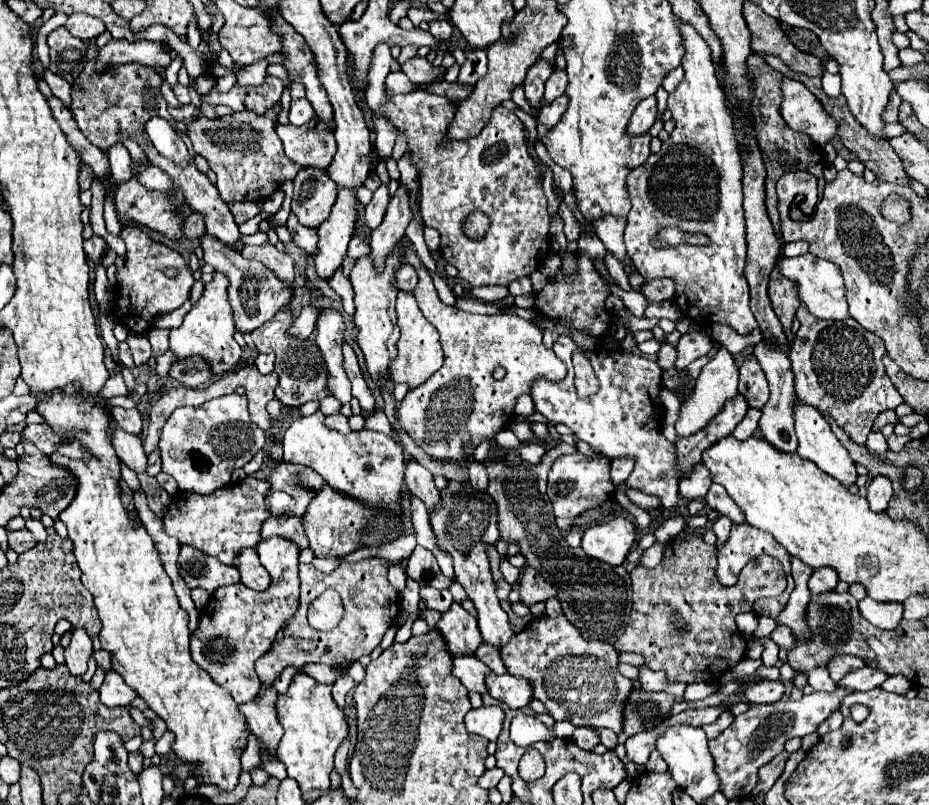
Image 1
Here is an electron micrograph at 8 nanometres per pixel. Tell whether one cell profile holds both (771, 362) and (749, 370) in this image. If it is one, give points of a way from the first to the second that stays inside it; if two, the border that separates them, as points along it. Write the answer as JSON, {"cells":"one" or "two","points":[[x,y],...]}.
{"cells":"two","points":[[753,352],[755,352],[757,360],[766,374],[770,390],[768,402],[761,410]]}

